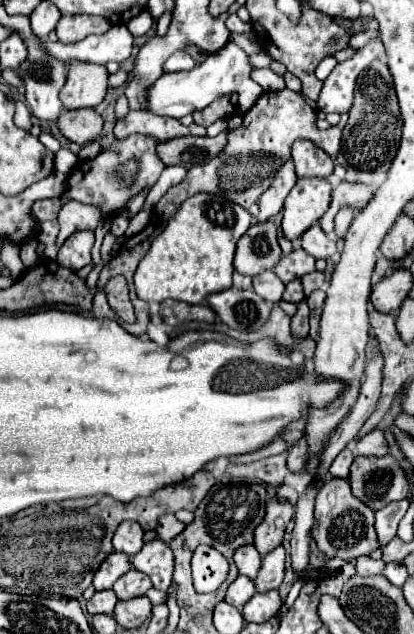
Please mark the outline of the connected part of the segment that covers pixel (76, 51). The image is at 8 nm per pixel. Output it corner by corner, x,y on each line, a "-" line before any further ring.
113,25
103,35
89,35
77,43
59,43
41,39
43,51
49,57
55,57
63,63
69,61
85,61
85,63
99,63
105,65
109,61
123,63
133,49
133,37
125,25

